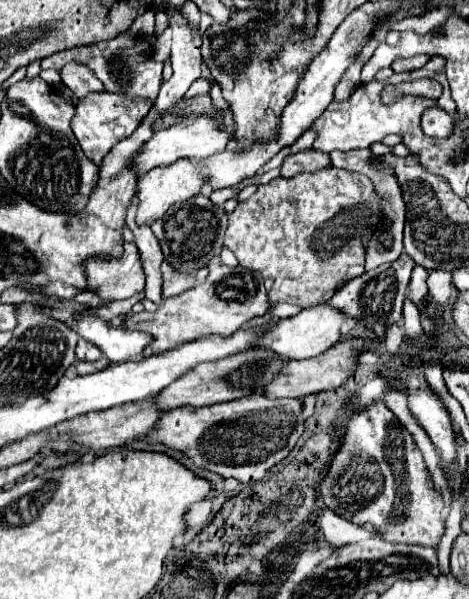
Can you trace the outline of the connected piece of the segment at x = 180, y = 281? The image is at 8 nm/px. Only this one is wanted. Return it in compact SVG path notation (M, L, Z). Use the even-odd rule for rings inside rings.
M164 260L162 262L162 296L170 298L170 296L178 296L184 290L190 290L194 286L194 274L176 274L172 270L172 266Z

